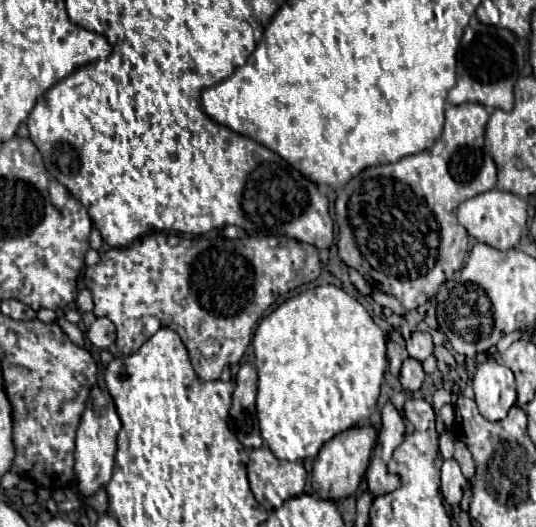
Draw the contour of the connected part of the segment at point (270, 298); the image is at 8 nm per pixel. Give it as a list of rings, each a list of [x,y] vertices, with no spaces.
[[[153,233],[153,235],[147,235],[137,240],[129,247],[121,247],[121,249],[109,249],[109,251],[103,251],[101,253],[101,261],[93,267],[87,267],[85,269],[85,285],[87,289],[93,293],[93,301],[95,301],[95,309],[93,313],[97,317],[107,317],[115,323],[117,327],[117,349],[123,353],[123,355],[131,355],[135,353],[159,327],[169,327],[173,331],[179,333],[181,341],[185,343],[187,351],[189,351],[189,359],[193,363],[193,369],[195,373],[205,379],[205,381],[211,381],[211,379],[219,379],[221,375],[221,369],[225,365],[237,365],[247,349],[247,345],[251,343],[251,337],[253,337],[253,329],[255,325],[259,323],[261,315],[265,313],[265,309],[271,307],[271,303],[277,299],[279,293],[287,293],[299,285],[305,285],[305,283],[311,283],[319,277],[321,273],[321,259],[319,259],[319,251],[313,247],[313,245],[307,245],[307,243],[301,243],[301,241],[295,241],[291,237],[285,237],[285,235],[275,236],[246,236],[242,239],[225,239],[225,237],[181,237],[181,235],[175,235],[175,233]]]

